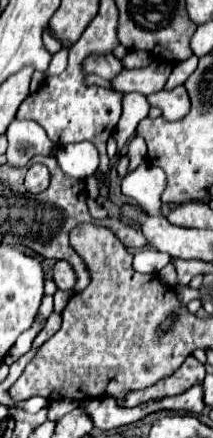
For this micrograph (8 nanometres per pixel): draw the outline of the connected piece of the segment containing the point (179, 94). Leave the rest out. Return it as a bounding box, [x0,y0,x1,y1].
[147,88,189,120]

